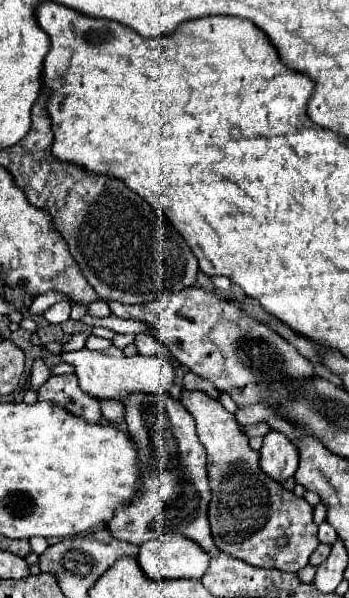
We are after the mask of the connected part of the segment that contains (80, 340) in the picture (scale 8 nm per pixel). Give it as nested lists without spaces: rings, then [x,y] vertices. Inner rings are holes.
[[[77,332],[77,334],[73,334],[73,338],[63,346],[63,350],[79,350],[79,348],[85,346],[87,338],[89,338],[87,332]]]

